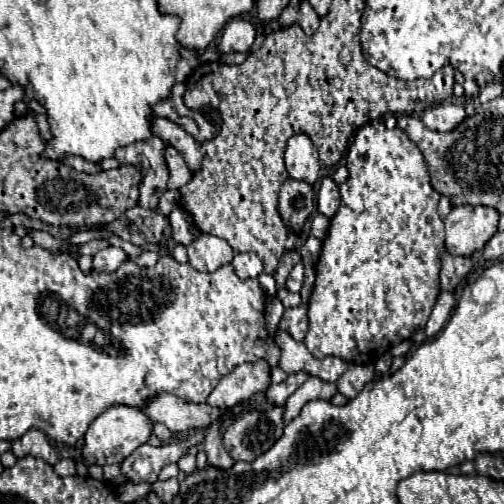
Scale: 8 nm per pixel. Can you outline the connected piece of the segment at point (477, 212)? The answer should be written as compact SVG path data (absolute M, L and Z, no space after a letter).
M459 205L445 217L445 247L451 255L471 255L497 233L499 213L493 207Z

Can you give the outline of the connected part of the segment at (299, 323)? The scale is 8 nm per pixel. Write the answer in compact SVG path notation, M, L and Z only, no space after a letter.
M299 305L295 309L285 309L279 329L287 331L297 341L303 341L303 337L307 333L307 305Z

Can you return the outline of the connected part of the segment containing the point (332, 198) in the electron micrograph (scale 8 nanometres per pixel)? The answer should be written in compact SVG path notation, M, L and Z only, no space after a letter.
M331 177L323 179L319 195L317 195L317 209L319 209L319 213L323 213L325 217L331 219L335 215L335 211L339 209L339 205L341 205L339 185Z

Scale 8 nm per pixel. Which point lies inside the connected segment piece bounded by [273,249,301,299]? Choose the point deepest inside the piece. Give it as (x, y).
(291, 258)

